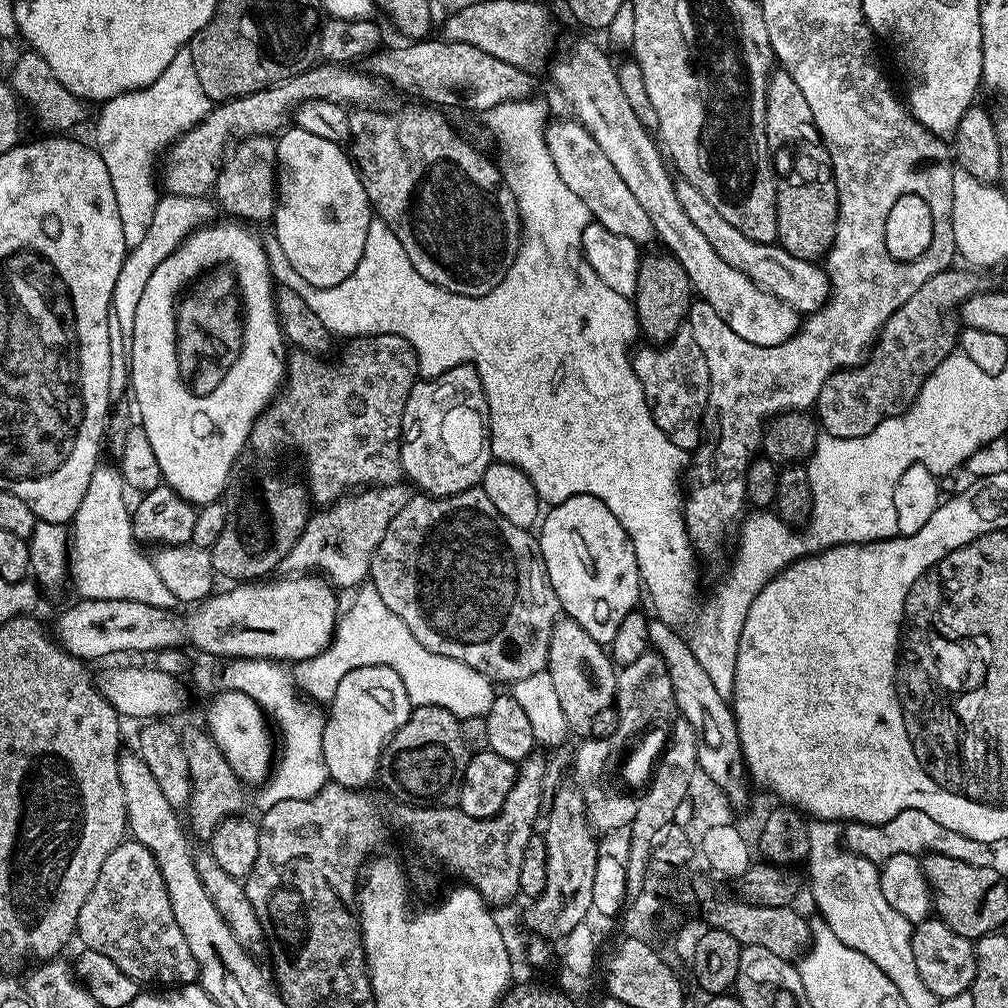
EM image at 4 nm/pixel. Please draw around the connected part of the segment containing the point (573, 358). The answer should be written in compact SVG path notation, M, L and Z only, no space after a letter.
M536 98L515 100L486 110L482 113L482 120L488 127L489 134L496 139L496 144L500 147L500 156L504 159L504 164L502 163L504 183L507 184L508 189L512 191L516 199L516 205L520 211L520 231L522 233L518 254L514 258L510 270L506 270L502 282L498 282L498 286L494 286L494 290L481 296L459 296L453 292L447 292L445 288L440 288L437 284L426 282L426 278L422 278L422 274L418 274L418 270L414 270L410 258L406 258L406 250L402 250L402 242L398 242L398 238L394 238L394 230L390 230L390 226L386 226L386 222L382 222L378 218L373 218L366 230L366 246L362 250L360 264L354 270L354 274L350 274L350 278L346 278L346 282L338 282L336 288L310 286L310 282L306 282L306 278L302 278L302 274L298 274L298 270L294 270L294 266L290 266L290 258L286 258L286 254L282 254L282 246L278 242L278 238L274 234L265 235L263 237L264 252L268 256L268 265L272 270L273 281L277 285L294 290L294 294L301 296L305 300L306 306L310 306L310 310L314 310L314 314L318 314L322 326L326 326L326 330L332 333L333 337L355 338L394 334L398 338L402 338L414 350L416 367L421 377L437 376L459 364L472 365L480 376L480 381L484 387L484 397L488 403L486 423L492 441L493 457L501 464L513 464L521 468L530 478L534 490L540 495L541 501L545 505L561 504L566 502L566 498L582 494L590 494L594 498L606 502L606 506L610 506L610 510L616 515L618 522L622 522L622 526L634 546L634 554L640 559L640 583L643 591L647 595L648 592L652 595L652 608L656 611L654 613L655 619L673 626L688 624L696 612L697 560L692 541L688 538L688 531L684 528L682 515L682 477L685 475L690 456L685 449L674 446L674 442L670 442L670 438L666 438L666 434L662 434L658 422L654 422L654 418L650 414L650 406L644 397L642 382L638 382L632 369L630 349L633 347L632 339L638 336L633 301L627 296L616 293L615 290L610 290L610 286L606 286L606 282L602 282L602 278L598 278L598 274L594 274L594 270L590 270L590 266L586 262L582 250L582 234L590 222L590 213L586 202L582 202L582 198L578 198L578 194L574 194L574 190L570 190L570 186L566 186L566 182L562 182L562 178L558 178L558 166L554 166L554 158L550 158L550 150L544 141L544 130L550 120L547 110L536 101Z

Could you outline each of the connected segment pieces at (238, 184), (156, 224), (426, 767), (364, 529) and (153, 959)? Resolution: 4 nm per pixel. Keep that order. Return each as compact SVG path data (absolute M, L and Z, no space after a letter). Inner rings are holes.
M250 136L239 141L235 148L231 155L225 159L224 167L216 179L214 189L215 203L219 207L221 204L228 211L225 213L229 217L239 218L244 222L252 222L248 220L271 221L276 214L276 193L278 191L276 183L276 140L272 136Z
M161 195L158 206L154 206L154 218L150 221L150 230L146 230L142 242L131 245L128 257L124 259L122 270L118 274L118 282L114 282L112 307L110 309L111 326L114 340L124 340L124 332L134 332L134 314L138 298L142 298L142 290L146 290L146 282L150 282L150 274L158 270L158 262L170 258L182 241L197 228L213 223L211 199L202 196Z
M422 706L421 708L413 707L410 718L401 726L399 730L388 739L388 745L384 747L384 752L380 756L380 771L378 773L379 783L384 783L384 788L392 796L397 796L400 802L408 806L423 806L425 808L455 808L460 803L460 791L462 790L462 778L466 774L466 766L470 749L466 741L463 740L462 730L460 729L461 721L458 719L456 712L451 712L438 706Z
M407 483L381 484L341 496L335 504L321 507L317 516L316 513L309 515L298 542L294 542L290 554L282 558L279 571L284 574L319 574L333 589L355 589L369 579L372 556L386 534L386 526L394 522L398 510L402 510L413 495L413 489Z
M125 839L106 854L106 862L98 870L98 882L94 882L90 898L82 902L76 930L79 939L84 939L85 949L106 954L118 970L130 974L141 985L192 986L199 981L200 967L186 942L186 934L174 922L158 862L137 840Z

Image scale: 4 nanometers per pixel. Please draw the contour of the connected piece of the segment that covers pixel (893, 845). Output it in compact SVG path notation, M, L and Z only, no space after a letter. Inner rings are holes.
M913 808L902 810L902 814L885 824L845 823L842 828L842 840L848 851L857 852L859 856L872 860L877 866L894 858L894 854L920 856L930 852L941 852L946 854L946 858L958 858L958 862L970 862L970 866L979 868L990 868L994 864L991 843L978 838L966 838L966 834L960 834L958 830L946 830L942 822L934 822L930 814Z

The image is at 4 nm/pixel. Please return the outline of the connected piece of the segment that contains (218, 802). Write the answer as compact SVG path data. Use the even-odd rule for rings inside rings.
M203 727L183 729L180 741L186 750L186 758L190 758L190 774L192 775L192 812L191 831L204 838L211 837L212 831L228 816L238 816L245 811L244 791L246 785L239 774L226 762L226 754L217 746Z

